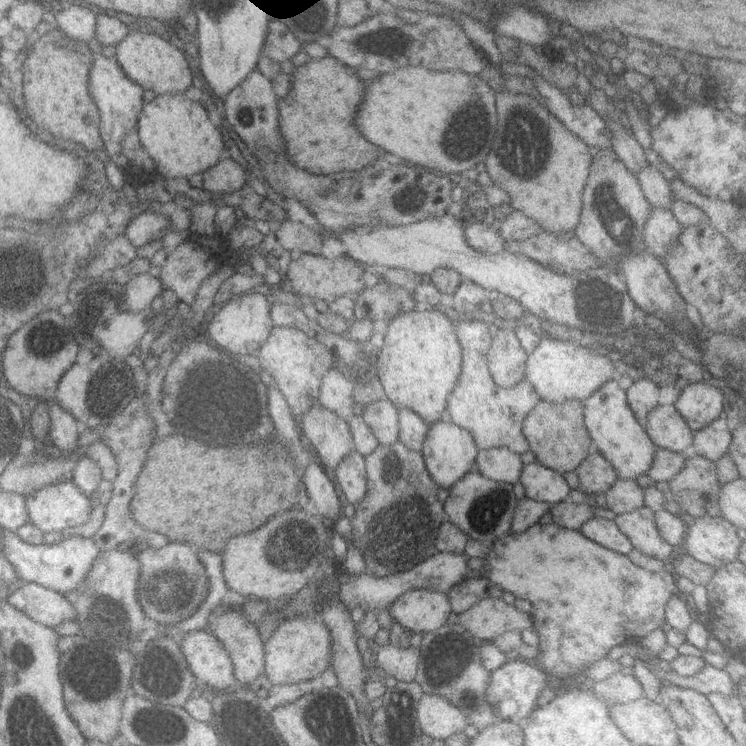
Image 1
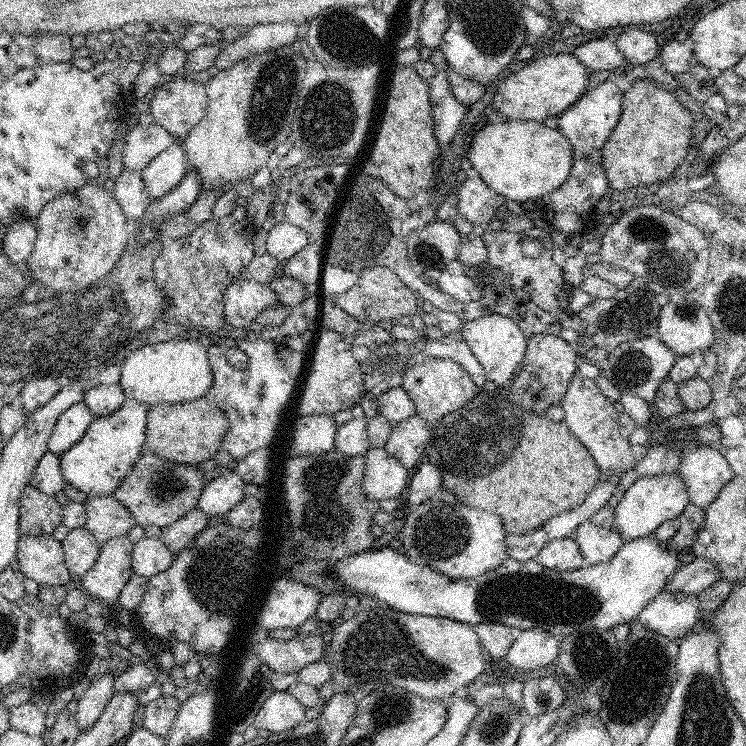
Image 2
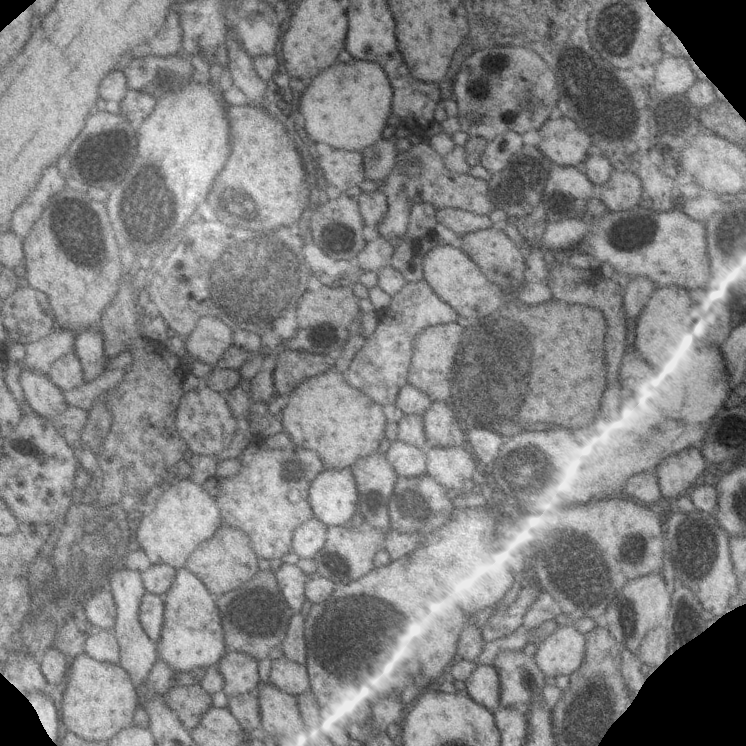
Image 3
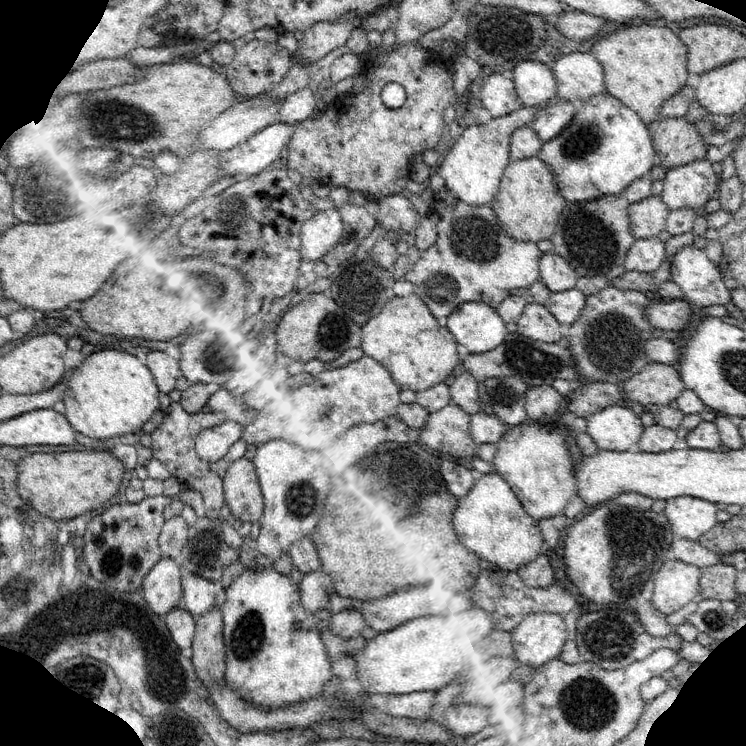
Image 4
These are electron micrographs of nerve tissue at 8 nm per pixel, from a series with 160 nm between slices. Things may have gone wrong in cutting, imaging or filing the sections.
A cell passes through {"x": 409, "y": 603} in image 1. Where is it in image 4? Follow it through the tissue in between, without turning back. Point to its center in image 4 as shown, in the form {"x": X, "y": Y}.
{"x": 617, "y": 430}

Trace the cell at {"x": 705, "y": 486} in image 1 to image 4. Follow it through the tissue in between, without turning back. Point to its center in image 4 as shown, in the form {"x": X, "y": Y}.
{"x": 677, "y": 143}

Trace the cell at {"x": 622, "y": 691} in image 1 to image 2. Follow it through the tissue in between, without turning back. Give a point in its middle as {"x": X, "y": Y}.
{"x": 159, "y": 716}

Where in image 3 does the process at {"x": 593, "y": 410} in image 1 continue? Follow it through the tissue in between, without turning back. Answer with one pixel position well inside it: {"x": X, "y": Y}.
{"x": 193, "y": 635}

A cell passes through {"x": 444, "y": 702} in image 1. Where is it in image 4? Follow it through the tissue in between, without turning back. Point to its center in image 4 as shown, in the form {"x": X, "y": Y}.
{"x": 690, "y": 518}

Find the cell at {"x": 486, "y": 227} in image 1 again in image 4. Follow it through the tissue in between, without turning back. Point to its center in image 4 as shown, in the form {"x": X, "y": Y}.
{"x": 322, "y": 232}

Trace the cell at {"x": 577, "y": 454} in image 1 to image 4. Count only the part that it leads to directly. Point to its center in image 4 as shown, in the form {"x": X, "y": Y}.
{"x": 527, "y": 208}

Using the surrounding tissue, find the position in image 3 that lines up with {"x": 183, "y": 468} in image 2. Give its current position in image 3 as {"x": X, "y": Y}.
{"x": 255, "y": 586}

